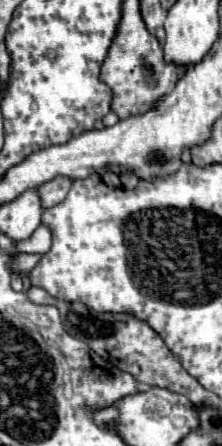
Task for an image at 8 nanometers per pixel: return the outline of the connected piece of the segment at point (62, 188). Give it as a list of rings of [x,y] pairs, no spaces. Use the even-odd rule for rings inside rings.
[[[54,178],[52,182],[46,182],[44,186],[38,188],[40,192],[40,198],[42,198],[42,206],[44,208],[50,208],[50,196],[56,196],[56,198],[64,198],[72,186],[72,178]]]

